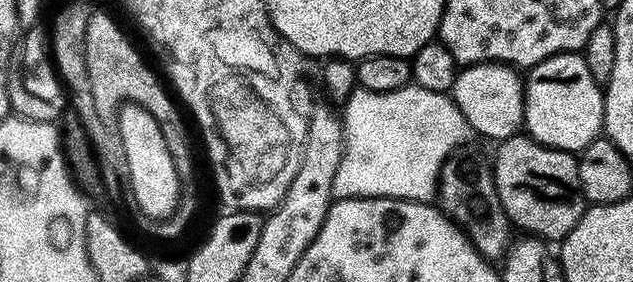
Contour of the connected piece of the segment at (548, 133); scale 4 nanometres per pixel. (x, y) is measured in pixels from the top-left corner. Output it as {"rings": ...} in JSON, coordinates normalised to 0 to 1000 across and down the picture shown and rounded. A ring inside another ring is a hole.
{"rings":[[[919,188],[877,191],[837,238],[829,262],[826,312],[826,429],[837,486],[858,518],[913,539],[948,486],[953,454],[954,309],[937,284],[930,227]]]}

